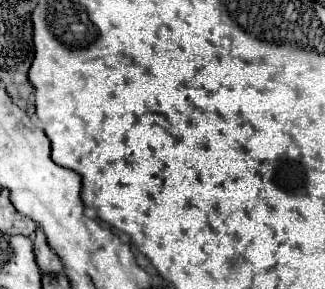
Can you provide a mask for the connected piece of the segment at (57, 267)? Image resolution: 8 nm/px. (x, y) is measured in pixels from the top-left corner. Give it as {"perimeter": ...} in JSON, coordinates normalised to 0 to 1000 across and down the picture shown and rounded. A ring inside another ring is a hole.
{"perimeter":[[[123,785],[111,792],[111,820],[105,820],[105,882],[111,882],[111,910],[129,931],[129,945],[185,945],[197,931],[185,889],[160,869]]]}

